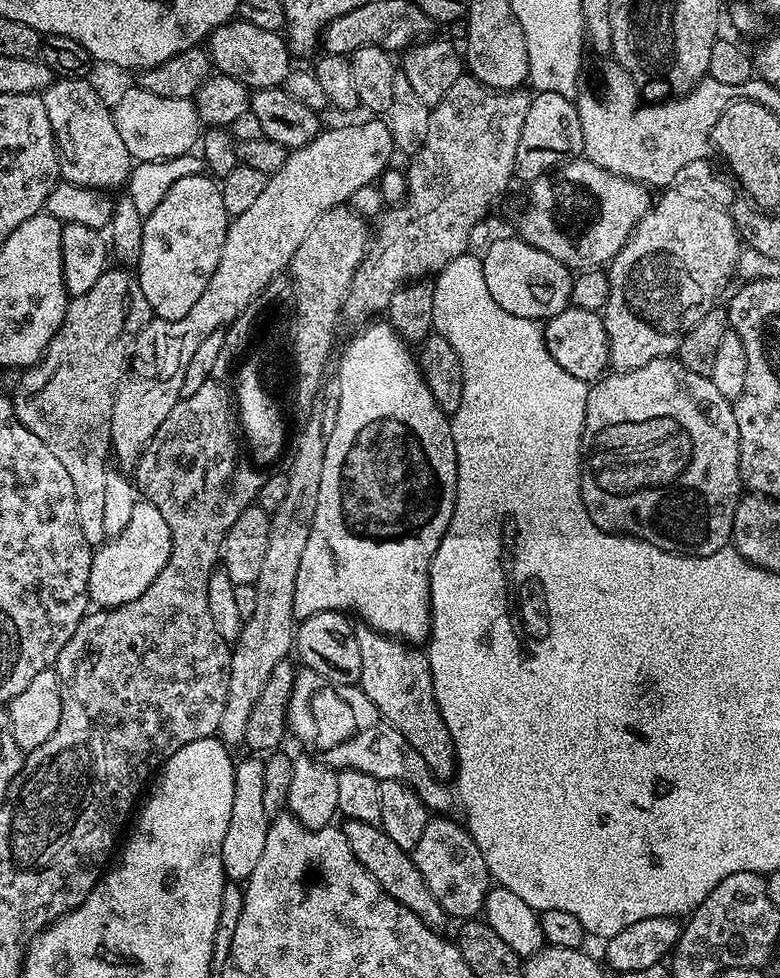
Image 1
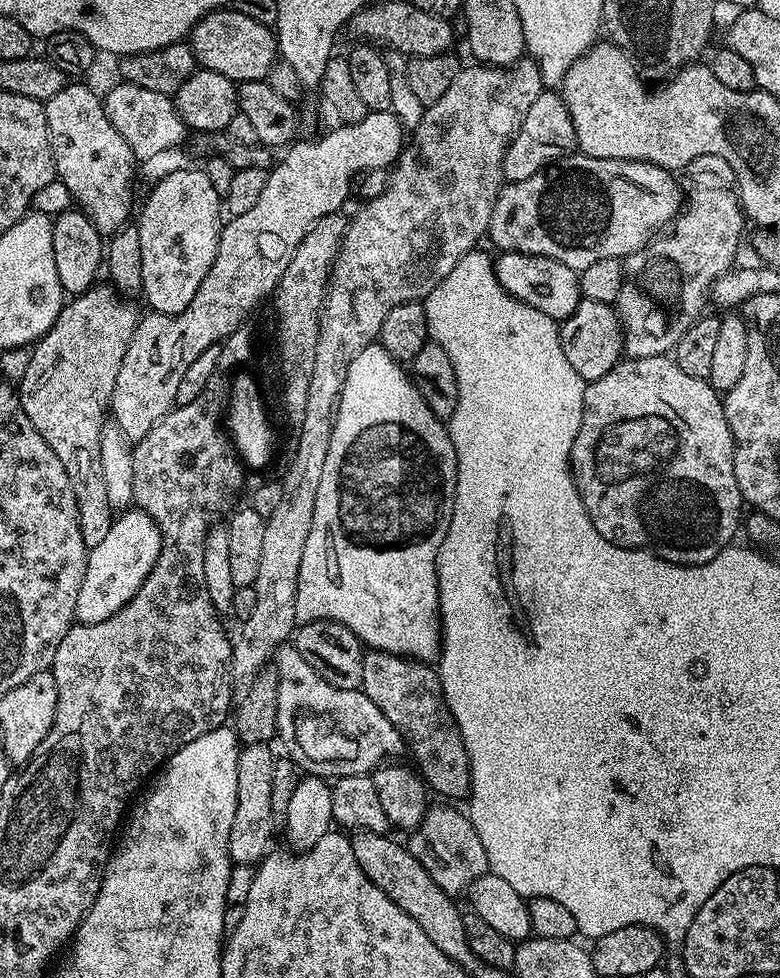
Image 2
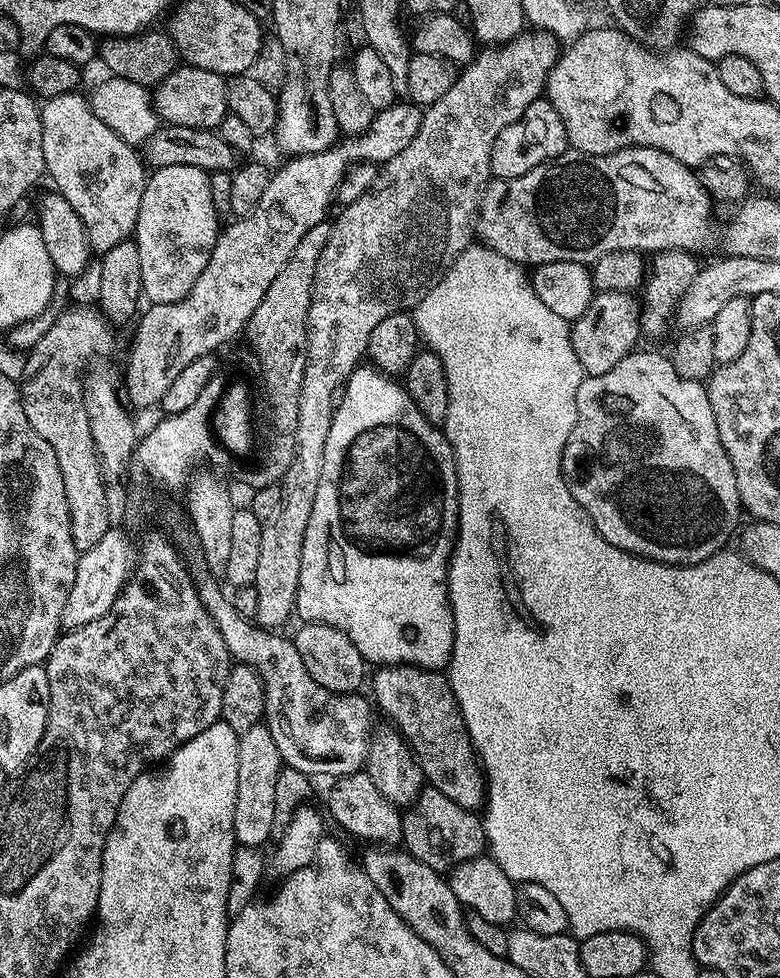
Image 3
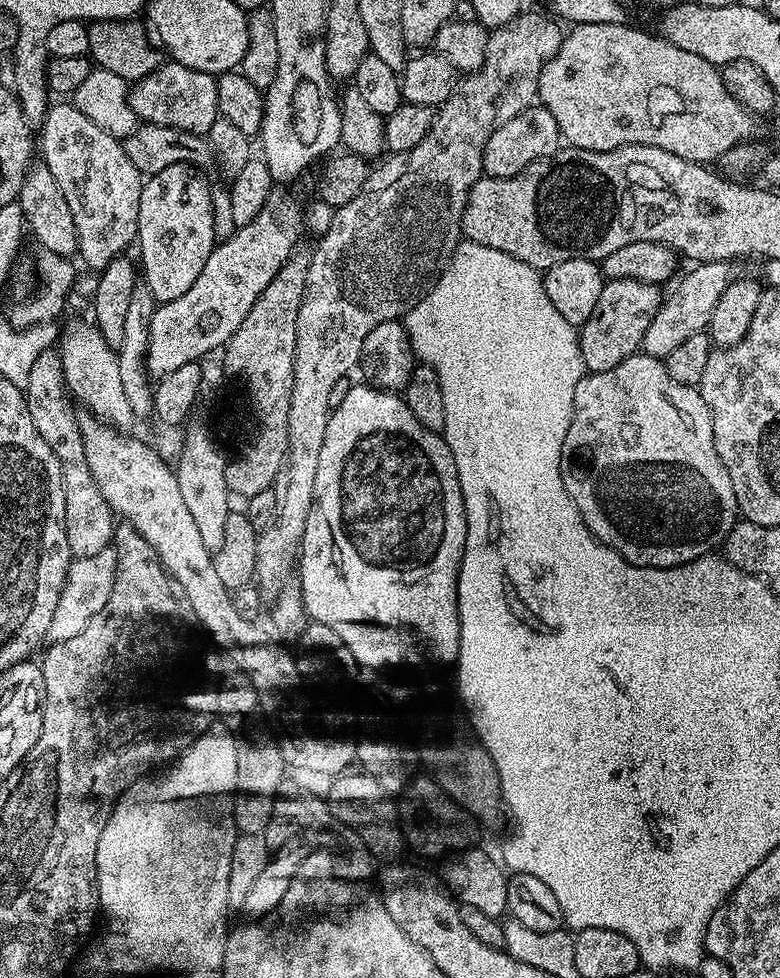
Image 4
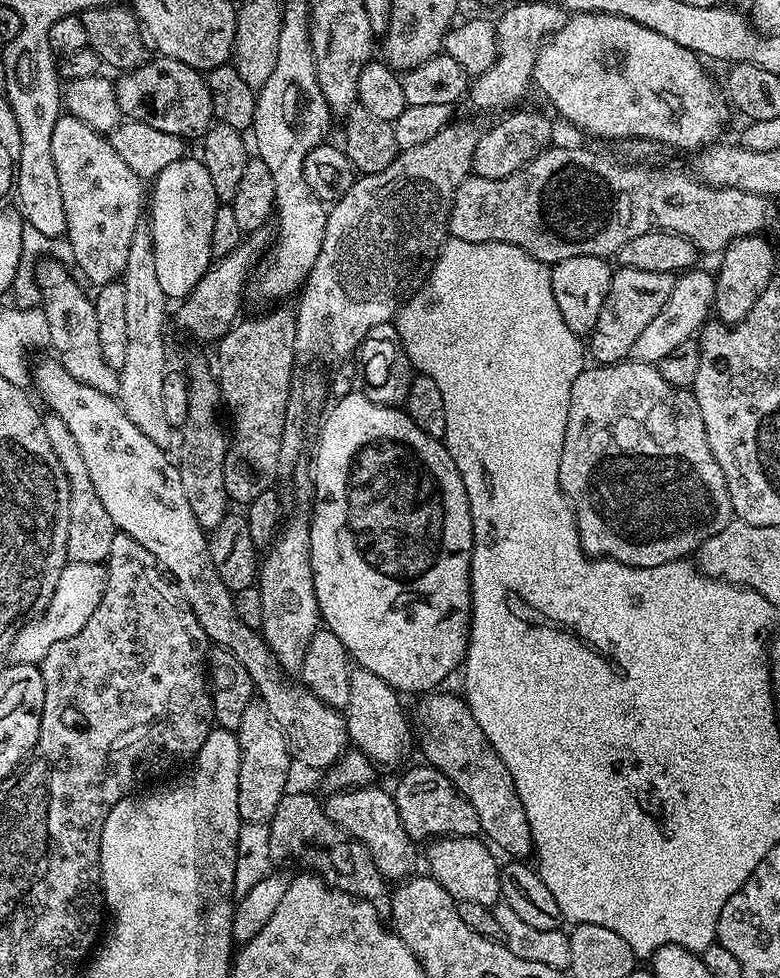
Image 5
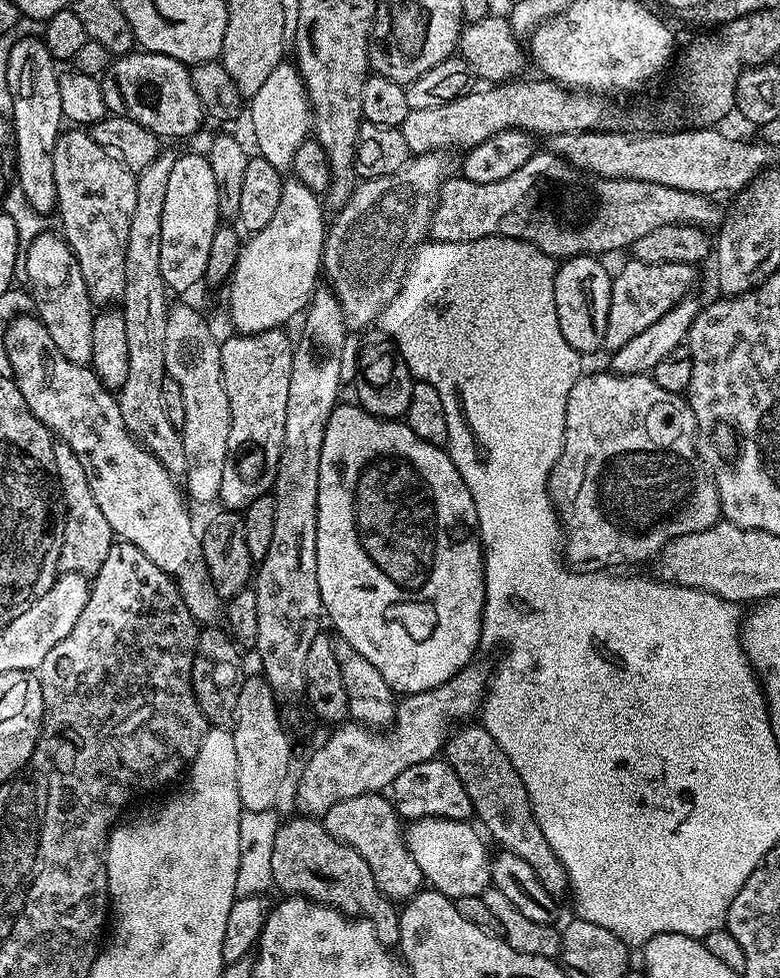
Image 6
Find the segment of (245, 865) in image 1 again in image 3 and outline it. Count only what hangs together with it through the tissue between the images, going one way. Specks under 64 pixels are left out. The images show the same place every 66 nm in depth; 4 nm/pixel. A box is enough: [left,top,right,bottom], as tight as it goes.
[234,723,282,848]

